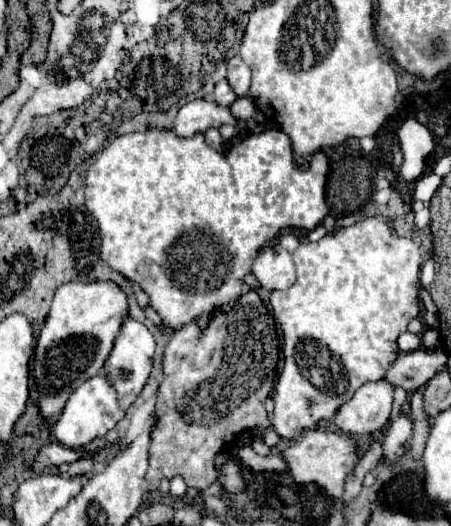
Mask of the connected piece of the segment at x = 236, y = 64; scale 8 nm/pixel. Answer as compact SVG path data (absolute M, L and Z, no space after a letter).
M231 57L227 61L227 81L231 83L231 87L239 93L239 95L245 95L249 91L249 85L251 85L251 69L249 65L239 57Z

